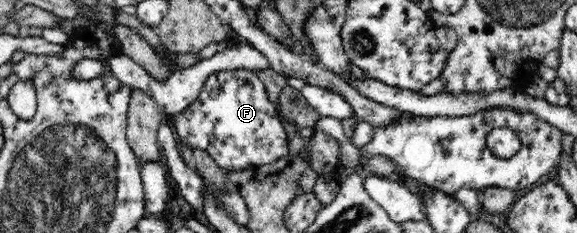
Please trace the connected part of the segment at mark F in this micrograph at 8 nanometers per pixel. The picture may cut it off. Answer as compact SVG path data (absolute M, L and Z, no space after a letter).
M234 69L216 71L210 74L196 98L186 110L176 115L175 119L167 119L176 128L182 142L190 148L206 150L217 165L222 168L225 176L232 170L242 170L250 166L270 164L288 154L288 143L286 131L277 116L276 107L270 101L264 83L257 72L248 69Z

